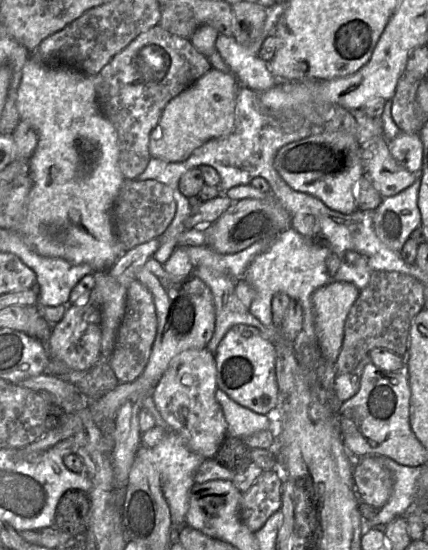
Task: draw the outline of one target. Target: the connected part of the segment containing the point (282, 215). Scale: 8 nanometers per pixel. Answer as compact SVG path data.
M246 198L233 201L231 207L206 229L206 245L221 254L238 253L257 241L274 238L291 227L291 215L275 198Z

